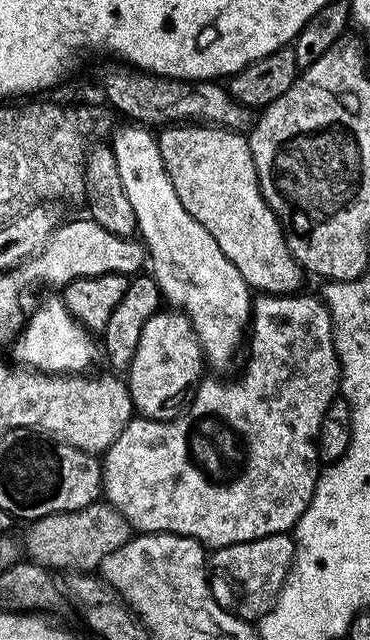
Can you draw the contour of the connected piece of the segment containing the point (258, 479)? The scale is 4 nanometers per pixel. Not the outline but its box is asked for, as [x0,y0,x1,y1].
[102,294,341,550]

